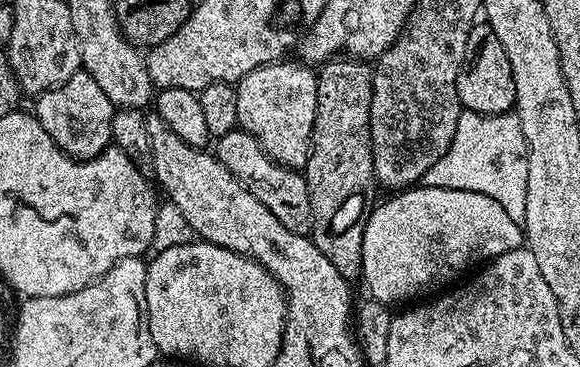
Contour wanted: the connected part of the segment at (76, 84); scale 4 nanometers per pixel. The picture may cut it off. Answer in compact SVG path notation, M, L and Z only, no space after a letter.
M77 70L73 77L60 84L41 92L34 100L33 114L39 123L53 137L53 141L66 155L73 159L93 159L103 154L104 147L112 142L111 118L116 108L105 97L105 92L97 81L85 70Z

